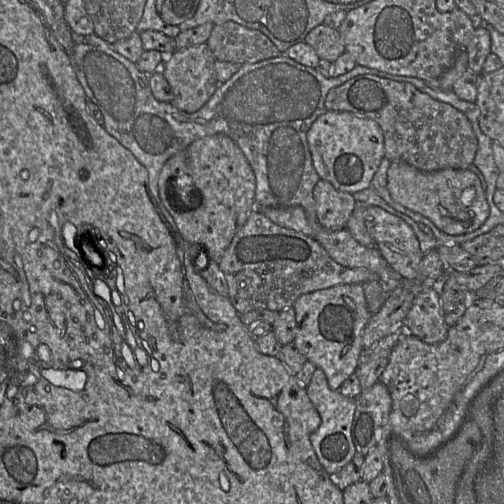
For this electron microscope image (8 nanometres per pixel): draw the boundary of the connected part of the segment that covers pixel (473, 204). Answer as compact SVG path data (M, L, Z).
M392 161L387 170L387 189L395 201L425 216L439 230L451 235L478 229L490 214L483 183L467 168L424 172L408 163Z

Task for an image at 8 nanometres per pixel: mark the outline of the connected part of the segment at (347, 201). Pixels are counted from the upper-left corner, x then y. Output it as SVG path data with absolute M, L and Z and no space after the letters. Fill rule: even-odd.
M320 179L313 189L313 197L316 218L323 228L332 231L346 228L357 204L351 193L339 191L330 182Z

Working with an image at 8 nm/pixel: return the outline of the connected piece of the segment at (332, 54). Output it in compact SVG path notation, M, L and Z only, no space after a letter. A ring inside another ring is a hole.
M324 24L314 27L305 37L304 43L310 45L320 59L335 62L345 52L338 29Z

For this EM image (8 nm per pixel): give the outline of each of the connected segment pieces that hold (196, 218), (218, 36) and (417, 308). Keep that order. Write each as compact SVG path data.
M215 134L199 138L192 142L186 149L178 152L172 158L168 159L163 165L158 178L159 198L174 220L175 226L181 237L191 245L200 245L208 253L212 261L219 261L223 253L231 243L236 233L244 226L250 214L256 209L255 206L255 176L253 170L247 161L245 155L239 146L227 135Z
M233 21L214 25L206 44L216 60L239 65L282 55L265 34Z
M438 288L424 290L416 297L402 328L429 344L446 339L449 326L444 319Z

